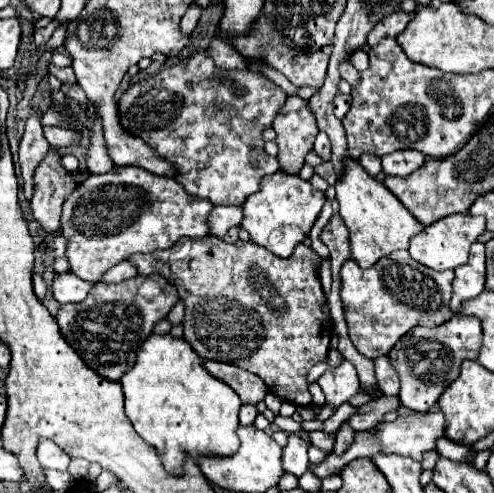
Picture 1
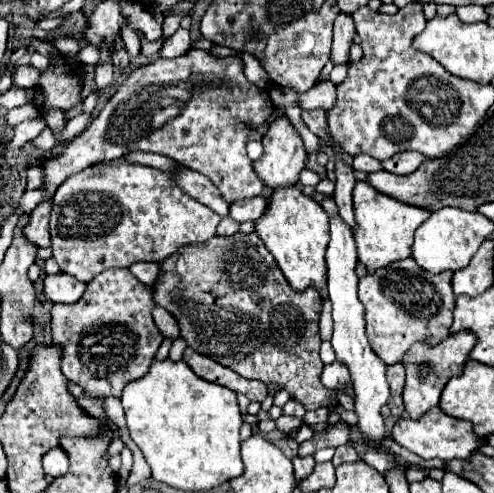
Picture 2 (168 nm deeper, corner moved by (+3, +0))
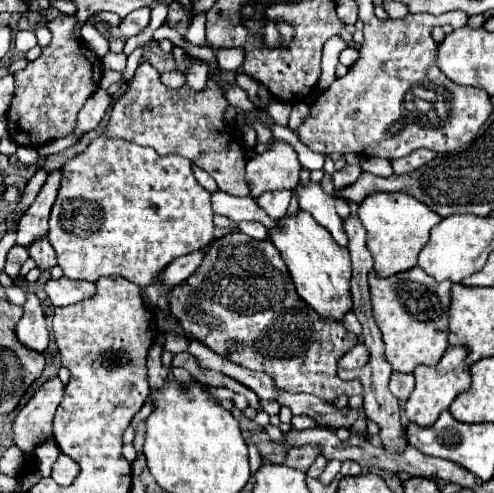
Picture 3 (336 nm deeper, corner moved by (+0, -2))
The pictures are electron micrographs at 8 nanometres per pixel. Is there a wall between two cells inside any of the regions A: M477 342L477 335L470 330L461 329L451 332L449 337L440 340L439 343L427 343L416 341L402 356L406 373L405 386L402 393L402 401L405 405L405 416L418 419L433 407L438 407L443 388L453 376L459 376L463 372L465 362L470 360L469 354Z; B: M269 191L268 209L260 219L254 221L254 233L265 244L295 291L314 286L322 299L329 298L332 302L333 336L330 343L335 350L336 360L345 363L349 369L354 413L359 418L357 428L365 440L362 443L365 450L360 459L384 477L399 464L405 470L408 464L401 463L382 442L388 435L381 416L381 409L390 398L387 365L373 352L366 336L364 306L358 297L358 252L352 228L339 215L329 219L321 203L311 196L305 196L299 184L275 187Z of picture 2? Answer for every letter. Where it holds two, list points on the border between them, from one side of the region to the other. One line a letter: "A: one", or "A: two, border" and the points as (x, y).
A: one
B: two, border (330, 219), (328, 221), (329, 238), (324, 255), (328, 297)

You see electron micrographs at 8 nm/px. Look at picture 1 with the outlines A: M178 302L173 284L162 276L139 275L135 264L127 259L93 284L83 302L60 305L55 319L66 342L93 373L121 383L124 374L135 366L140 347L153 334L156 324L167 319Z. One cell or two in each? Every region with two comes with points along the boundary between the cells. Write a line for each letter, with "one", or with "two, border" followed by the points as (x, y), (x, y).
A: two, border (139, 275), (117, 282), (100, 281)

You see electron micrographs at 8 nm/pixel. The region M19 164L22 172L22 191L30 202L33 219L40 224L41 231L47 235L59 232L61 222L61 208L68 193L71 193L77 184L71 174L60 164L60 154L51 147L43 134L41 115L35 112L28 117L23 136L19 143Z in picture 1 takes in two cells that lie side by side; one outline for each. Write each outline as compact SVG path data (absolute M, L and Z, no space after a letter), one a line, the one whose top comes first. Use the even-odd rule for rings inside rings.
M39 112L28 117L19 145L19 167L22 172L22 180L24 180L21 190L25 200L31 203L35 189L35 172L48 151L52 149L51 144L44 137Z
M52 148L35 172L35 189L30 203L33 219L47 235L59 232L61 208L77 184L60 164L60 154Z

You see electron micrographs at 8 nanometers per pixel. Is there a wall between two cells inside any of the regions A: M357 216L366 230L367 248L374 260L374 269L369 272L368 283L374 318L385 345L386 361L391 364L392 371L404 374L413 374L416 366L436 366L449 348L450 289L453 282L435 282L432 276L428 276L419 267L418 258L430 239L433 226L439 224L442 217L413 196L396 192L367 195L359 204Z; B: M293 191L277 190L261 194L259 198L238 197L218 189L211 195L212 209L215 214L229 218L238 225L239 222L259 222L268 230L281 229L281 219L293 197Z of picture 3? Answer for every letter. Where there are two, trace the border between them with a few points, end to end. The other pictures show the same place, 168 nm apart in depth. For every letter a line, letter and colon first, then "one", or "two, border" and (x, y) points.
A: two, border (418, 266), (415, 265), (387, 277), (378, 276), (374, 270)
B: two, border (255, 199), (254, 201), (270, 217), (280, 221)

